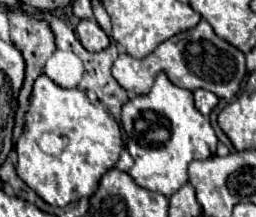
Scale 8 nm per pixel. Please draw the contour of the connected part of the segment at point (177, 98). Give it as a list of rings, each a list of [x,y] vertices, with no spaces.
[[[160,73],[152,91],[142,97],[130,99],[122,107],[122,127],[126,131],[126,149],[134,165],[128,175],[144,189],[170,197],[188,181],[188,163],[192,159],[208,159],[216,153],[218,137],[210,121],[196,111],[192,91],[180,89]]]

